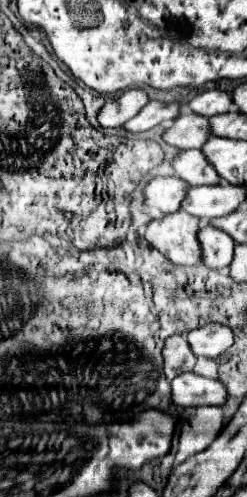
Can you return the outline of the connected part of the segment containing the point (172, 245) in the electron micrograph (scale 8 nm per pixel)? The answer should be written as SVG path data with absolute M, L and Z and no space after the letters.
M178 210L174 214L152 220L146 228L144 238L174 264L192 266L200 262L200 246L196 242L198 228L198 218L192 218L192 214Z

